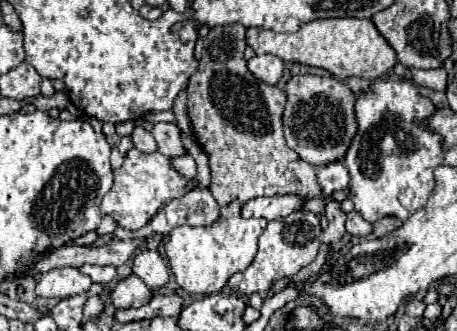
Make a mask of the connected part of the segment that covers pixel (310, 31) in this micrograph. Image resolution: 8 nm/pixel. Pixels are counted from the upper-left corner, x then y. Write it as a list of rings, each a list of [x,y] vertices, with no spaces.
[[[357,18],[313,20],[295,34],[277,34],[263,28],[249,28],[245,40],[257,54],[275,54],[285,62],[317,66],[331,72],[339,80],[351,76],[369,78],[369,80],[385,78],[387,72],[397,64],[395,50],[379,34],[375,24],[367,18],[365,20],[357,20]]]

